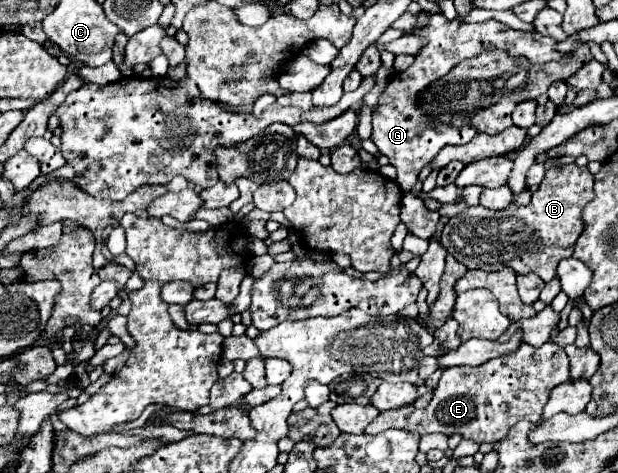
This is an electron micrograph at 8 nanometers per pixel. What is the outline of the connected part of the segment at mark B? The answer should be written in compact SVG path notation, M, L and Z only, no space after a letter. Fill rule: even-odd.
M573 163L563 169L551 169L527 207L509 205L505 211L489 211L481 205L467 207L445 223L439 241L467 269L491 271L507 265L517 275L535 273L549 281L555 277L559 261L573 255L575 241L583 231L581 211L591 199L593 175L587 167Z

